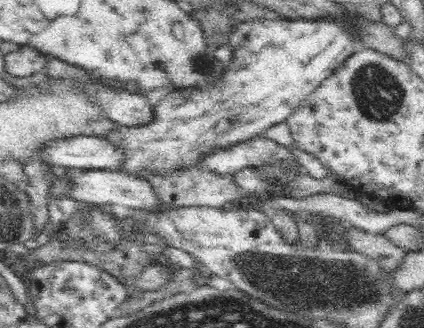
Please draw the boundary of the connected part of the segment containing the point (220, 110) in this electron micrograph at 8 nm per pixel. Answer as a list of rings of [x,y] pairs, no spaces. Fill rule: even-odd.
[[[282,18],[262,23],[244,23],[232,35],[232,59],[225,63],[220,75],[212,79],[213,83],[192,85],[191,87],[169,90],[166,98],[155,109],[155,118],[141,128],[121,127],[118,133],[109,138],[126,148],[128,167],[126,171],[136,173],[139,168],[151,162],[164,172],[171,168],[184,168],[199,161],[198,157],[216,147],[234,145],[248,141],[255,136],[264,135],[270,127],[286,123],[304,99],[307,99],[343,62],[353,54],[355,40],[335,21],[292,21]]]

